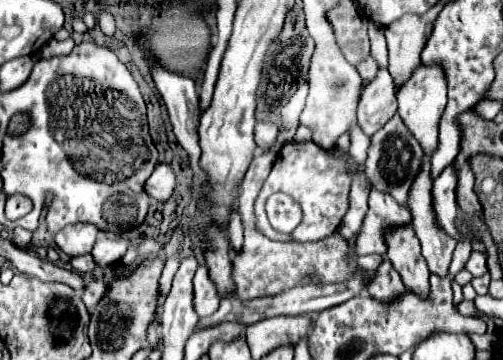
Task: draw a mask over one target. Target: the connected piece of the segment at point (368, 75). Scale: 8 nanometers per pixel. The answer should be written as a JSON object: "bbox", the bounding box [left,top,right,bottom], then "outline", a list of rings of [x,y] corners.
{"bbox":[356,57,378,79],"outline":[[[366,57],[356,69],[360,71],[362,79],[372,79],[376,75],[376,71],[378,71],[378,65],[376,65],[376,61],[372,57]]]}

